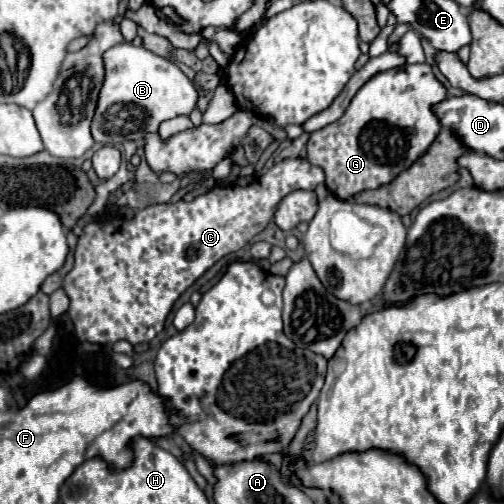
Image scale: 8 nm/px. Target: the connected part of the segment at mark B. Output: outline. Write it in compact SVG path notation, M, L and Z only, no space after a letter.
M129 42L105 52L105 82L93 116L93 138L99 144L145 144L145 136L159 130L159 124L177 116L189 116L199 102L199 90L187 74L169 58Z

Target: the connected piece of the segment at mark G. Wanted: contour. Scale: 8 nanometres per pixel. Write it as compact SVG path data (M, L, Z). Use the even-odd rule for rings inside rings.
M427 62L377 72L361 86L337 122L309 136L307 160L323 168L325 186L341 200L353 200L359 192L387 186L435 142L443 126L433 106L447 98L447 88Z

